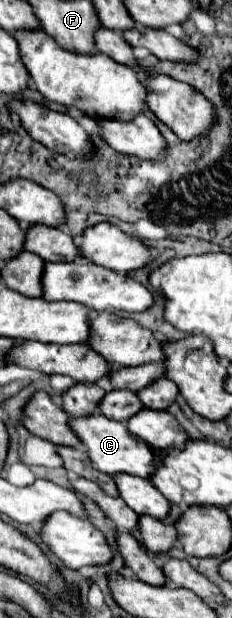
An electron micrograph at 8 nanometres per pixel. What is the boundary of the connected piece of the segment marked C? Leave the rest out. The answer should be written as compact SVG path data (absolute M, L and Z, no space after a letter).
M95 412L95 414L83 416L83 418L69 416L69 426L77 434L81 444L85 446L93 466L99 472L105 472L109 476L127 472L127 474L135 474L141 478L149 478L151 472L155 470L155 462L157 462L155 450L149 444L145 444L143 440L139 442L137 436L131 436L131 432L125 428L123 422L109 420L107 416L101 416L101 412Z

